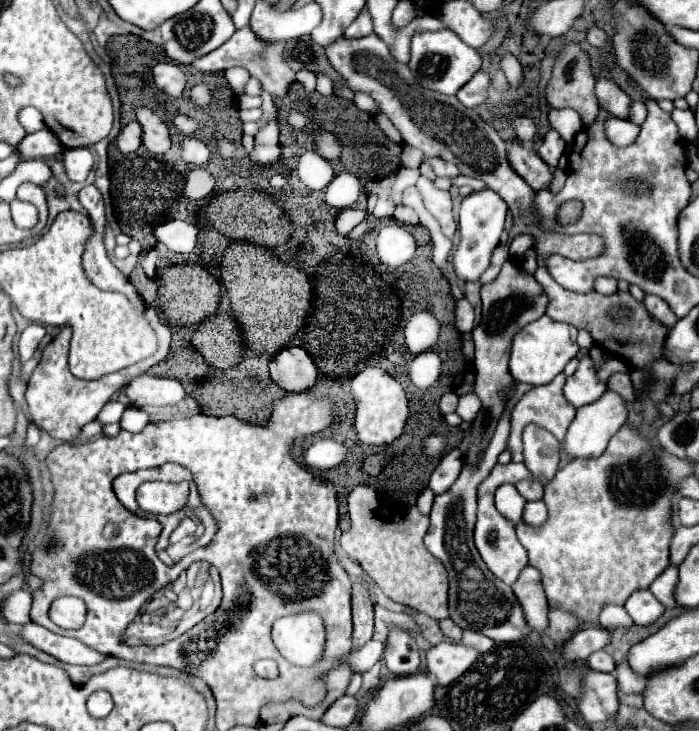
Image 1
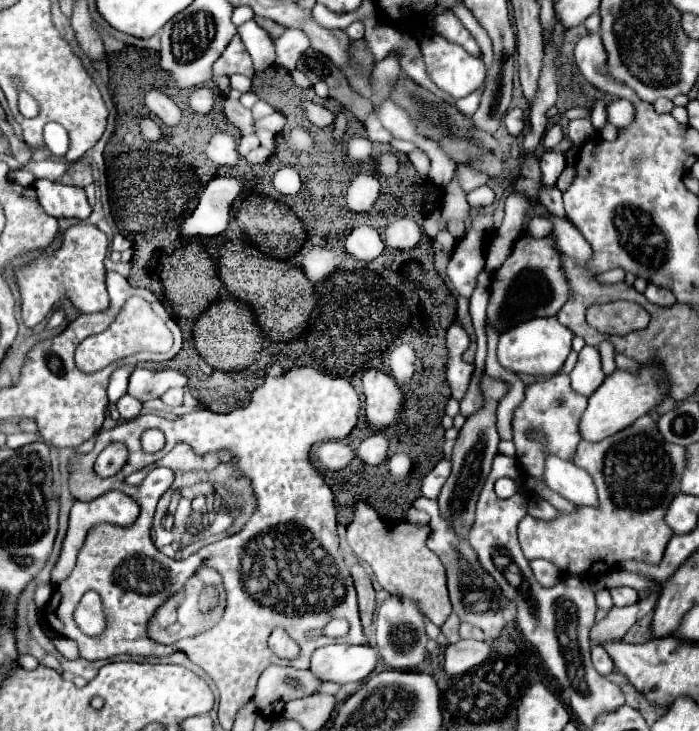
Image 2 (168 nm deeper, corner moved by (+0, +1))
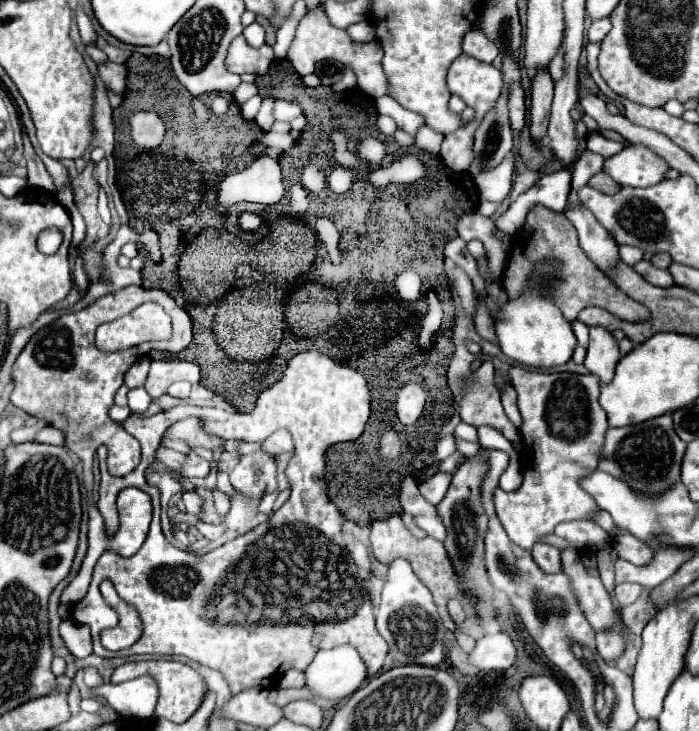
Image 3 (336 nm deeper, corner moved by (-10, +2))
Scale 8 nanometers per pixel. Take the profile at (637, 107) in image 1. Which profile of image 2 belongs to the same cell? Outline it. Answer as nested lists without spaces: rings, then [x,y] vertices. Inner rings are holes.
[[[614,100],[608,106],[608,122],[614,124],[616,128],[628,126],[628,122],[632,122],[632,114],[634,114],[634,110],[628,100]]]

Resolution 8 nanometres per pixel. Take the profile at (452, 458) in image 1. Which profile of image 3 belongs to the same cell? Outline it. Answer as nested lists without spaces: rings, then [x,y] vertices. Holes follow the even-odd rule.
[[[438,471],[438,473],[432,475],[428,481],[420,483],[418,489],[420,489],[420,493],[426,497],[428,503],[438,505],[438,503],[442,501],[442,497],[446,495],[446,489],[448,489],[448,485],[450,485],[450,479],[452,479],[452,473]]]

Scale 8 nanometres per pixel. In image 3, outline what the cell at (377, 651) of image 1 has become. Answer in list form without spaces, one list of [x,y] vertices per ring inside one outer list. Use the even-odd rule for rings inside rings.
[[[338,645],[334,649],[320,649],[314,657],[314,661],[310,663],[310,667],[306,669],[306,685],[324,699],[346,699],[348,695],[352,695],[364,681],[368,679],[366,673],[366,663],[362,661],[362,657],[358,657],[358,651],[352,645]]]

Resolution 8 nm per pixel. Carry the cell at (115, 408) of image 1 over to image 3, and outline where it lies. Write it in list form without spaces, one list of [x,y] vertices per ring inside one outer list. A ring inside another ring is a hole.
[[[144,387],[130,389],[127,397],[128,407],[130,407],[130,411],[132,411],[132,413],[136,413],[136,415],[142,415],[142,413],[146,413],[148,405],[152,403],[152,397],[146,393],[146,389],[144,389]]]

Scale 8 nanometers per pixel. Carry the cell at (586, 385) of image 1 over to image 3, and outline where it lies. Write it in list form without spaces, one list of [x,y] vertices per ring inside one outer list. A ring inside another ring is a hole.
[[[590,327],[590,345],[584,361],[588,373],[596,375],[600,383],[606,385],[612,381],[618,361],[620,361],[620,353],[614,337],[602,327]]]

